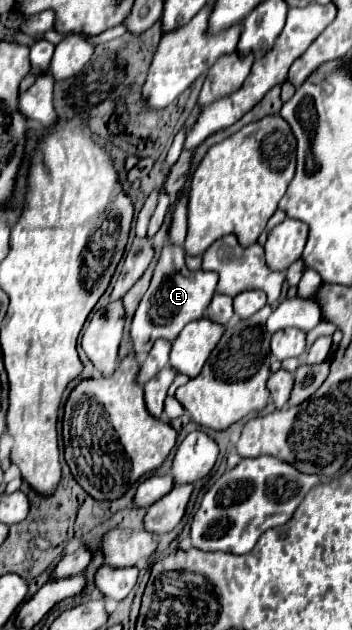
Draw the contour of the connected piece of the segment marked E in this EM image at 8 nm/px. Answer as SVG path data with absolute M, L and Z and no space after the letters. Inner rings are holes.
M166 243L154 269L150 287L132 317L130 335L134 339L134 351L138 355L146 355L152 349L154 341L160 337L166 341L174 341L192 319L198 319L206 313L216 293L216 281L218 275L214 271L190 271L184 263L182 247L170 247L170 243Z

